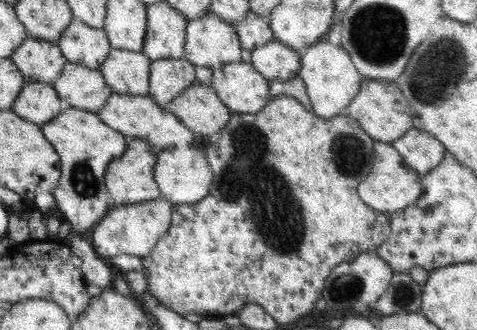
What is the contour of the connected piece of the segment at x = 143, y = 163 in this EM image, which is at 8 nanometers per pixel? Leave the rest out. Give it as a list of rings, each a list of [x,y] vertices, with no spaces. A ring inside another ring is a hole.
[[[128,138],[123,156],[114,158],[108,165],[105,174],[105,186],[109,191],[113,205],[132,205],[159,199],[161,191],[154,179],[156,150],[146,138]]]

